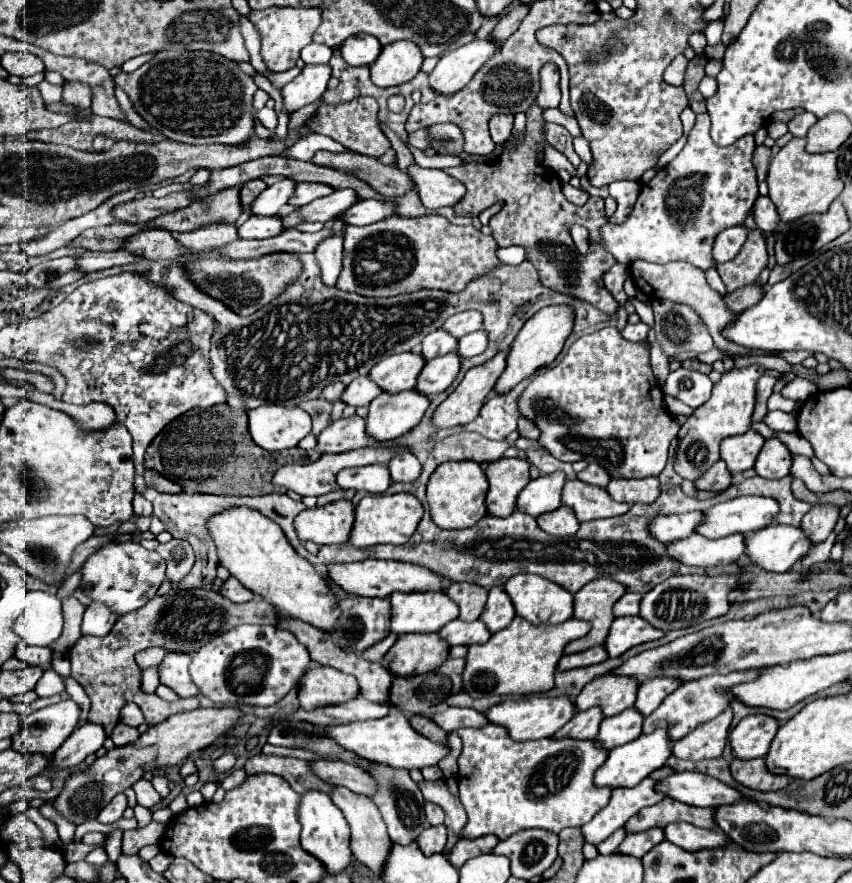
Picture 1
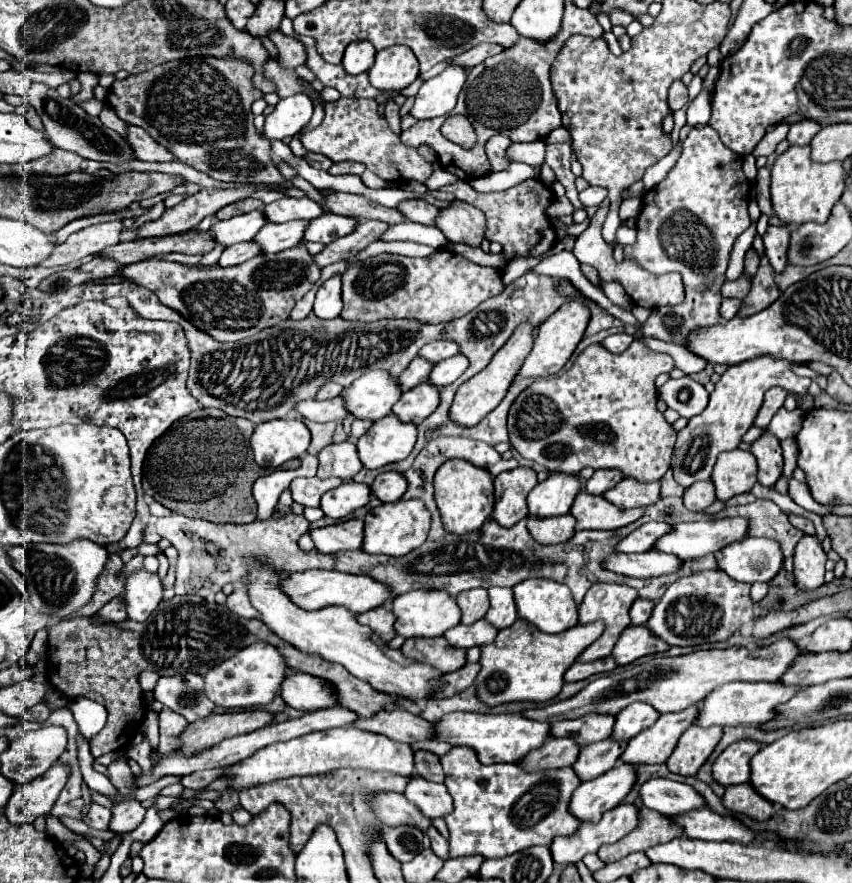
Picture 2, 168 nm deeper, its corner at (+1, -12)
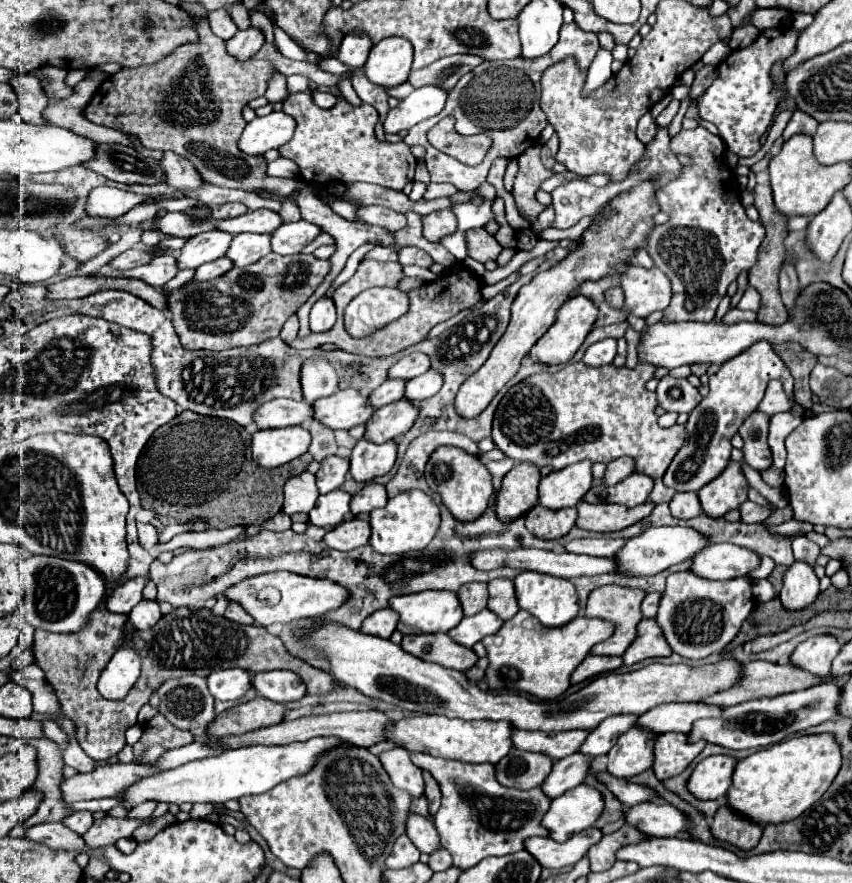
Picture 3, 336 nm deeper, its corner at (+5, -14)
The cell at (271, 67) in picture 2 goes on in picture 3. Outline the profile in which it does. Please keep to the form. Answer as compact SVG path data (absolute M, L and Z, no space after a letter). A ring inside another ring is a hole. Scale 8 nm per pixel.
M312 91L288 93L288 97L282 103L284 103L284 111L296 119L296 131L294 131L294 137L280 147L280 155L300 165L300 177L304 181L312 185L320 185L320 183L324 185L330 179L340 179L342 183L366 181L366 183L376 183L390 189L404 189L404 185L414 179L416 157L412 155L406 143L388 143L376 137L374 129L378 123L378 111L372 105L352 107L344 97L340 97L332 109L320 109L312 99Z

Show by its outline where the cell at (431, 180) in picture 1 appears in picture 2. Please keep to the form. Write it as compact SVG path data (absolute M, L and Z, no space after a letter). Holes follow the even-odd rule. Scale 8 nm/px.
M452 201L452 207L442 209L436 227L452 243L466 243L470 247L480 247L484 241L486 219L484 213L464 201Z

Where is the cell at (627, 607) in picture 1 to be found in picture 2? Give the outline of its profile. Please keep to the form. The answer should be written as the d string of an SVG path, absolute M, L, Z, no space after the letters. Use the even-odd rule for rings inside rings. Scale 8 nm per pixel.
M642 597L636 599L634 605L632 605L632 609L630 609L632 625L646 625L646 621L648 621L654 605L656 605L656 603L650 601L650 599L642 599Z

